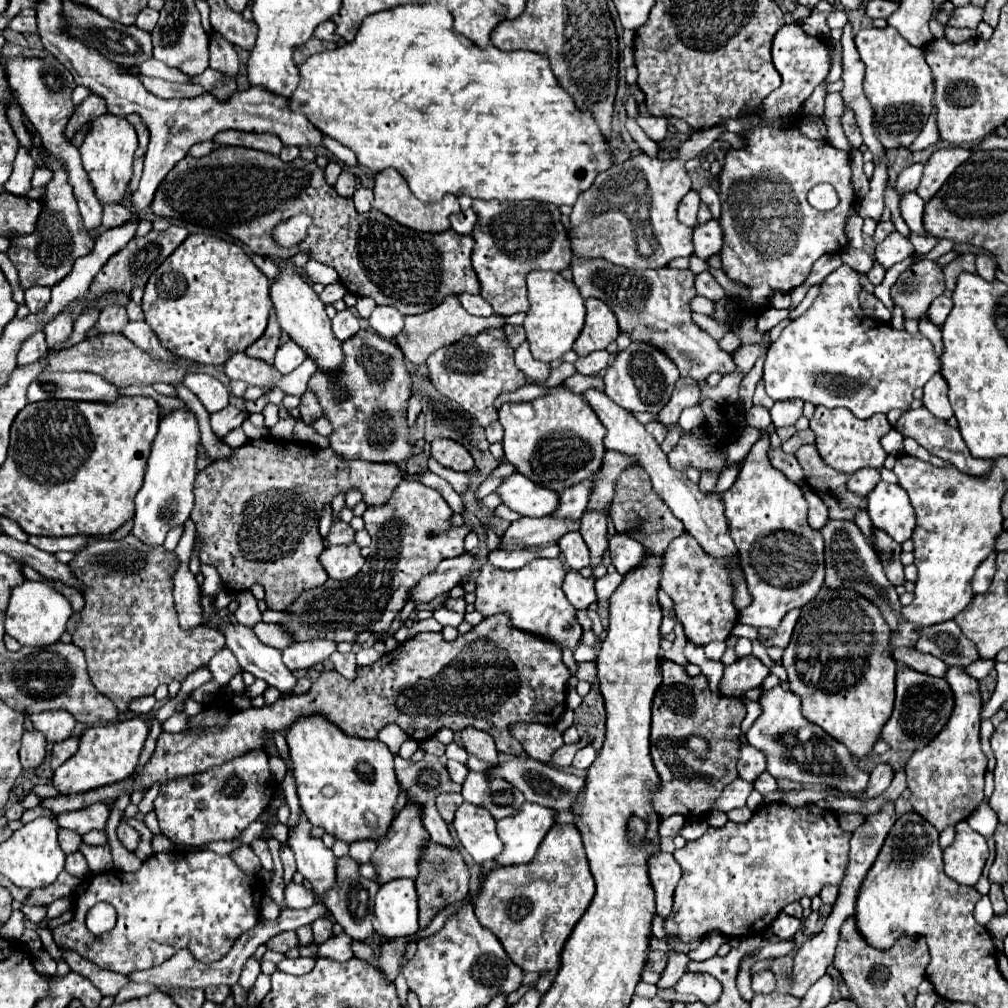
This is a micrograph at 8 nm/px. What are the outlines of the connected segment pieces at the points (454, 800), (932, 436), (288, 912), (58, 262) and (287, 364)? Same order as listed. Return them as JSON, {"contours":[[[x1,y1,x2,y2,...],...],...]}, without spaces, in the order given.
{"contours":[[[440,794,438,796,436,808,438,808,438,812,440,812,440,816,444,818,446,824,452,824,454,814,456,814,456,810,462,802,464,802,464,798,460,794]],[[924,406,918,408,918,410,908,410,908,412,904,412,904,414,898,418,898,422,896,422,894,428,896,428,900,434,904,434,904,436,914,438,914,440,916,440,920,446,924,446,930,454,934,454,934,456,938,456,938,458,942,458,942,460,952,462,954,466,958,466,958,470,962,470,962,472,966,472,966,474,982,476,982,474,986,474,986,472,992,468,992,460,972,458,972,454,970,454,970,450,966,448,966,444,964,444,964,440,962,440,958,428,952,428,952,426,948,426,944,420,934,418,934,414,930,414]],[[316,902,314,906,310,908,304,908,304,910,292,910,292,908,284,908,282,914,272,920,272,922,258,922,252,930,248,930,246,934,242,934,234,946,230,948,230,952,220,958,218,962,212,962,210,966,202,966,202,962,194,962,194,958,190,958,190,954,186,954,186,950,180,950,178,954,174,954,174,958,166,960,162,966,156,966,156,968,150,968,150,970,140,970,138,974,128,974,134,982,148,982,148,984,154,984,154,986,174,986,174,988,208,988,208,986,234,986,240,978,240,970,242,966,246,964,246,960,256,952,258,946,266,944,268,938,272,938,274,934,280,934,284,930,298,930,298,926,304,926,304,924,312,924,314,920,318,918,326,918,330,922,334,922,334,916,330,910,326,910,326,906,322,902]],[[48,156,48,168,54,170,54,178,46,184,46,194,42,198,46,200,46,206,42,218,38,218,38,226,32,234,12,238,12,244,6,252,18,270,20,284,24,290,36,284,54,286,70,272,74,260,90,252,94,246,90,234,86,234,82,226,82,218,78,214,74,194,70,190,70,184,66,182,66,172,62,170,62,166,58,166,58,160,52,156]],[[294,340,284,342,274,358,274,366,282,372,282,374,290,374,294,368,298,368,302,362,306,360,306,350,302,350,302,346,298,346]]]}

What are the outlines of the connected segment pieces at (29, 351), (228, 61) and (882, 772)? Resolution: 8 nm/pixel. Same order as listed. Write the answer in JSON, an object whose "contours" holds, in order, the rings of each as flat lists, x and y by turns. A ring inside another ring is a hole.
{"contours":[[[38,332,22,344,22,348,18,352,18,366,32,364,32,362,40,360,46,352,48,352,48,346,44,342,44,332]],[[210,32,208,36,210,36,210,68,222,70,226,74,236,74,240,62,234,44,218,32]],[[878,764,878,766,872,770,872,774,870,774,870,782,868,782,868,788,866,788,866,792,864,792,864,800,882,794,882,792,890,786,892,778,894,778,892,766,890,766,890,764]]]}

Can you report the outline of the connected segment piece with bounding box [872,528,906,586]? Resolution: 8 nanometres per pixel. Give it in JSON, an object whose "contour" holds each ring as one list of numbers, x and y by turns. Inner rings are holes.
{"contour":[[874,528,872,530,874,534,874,550,882,562,882,568,884,568,884,574,888,576,888,580,894,584,894,586,900,586,906,582,904,578,904,566,900,562,900,554,902,554,902,548,898,542,894,542,894,538,890,538,886,532]]}

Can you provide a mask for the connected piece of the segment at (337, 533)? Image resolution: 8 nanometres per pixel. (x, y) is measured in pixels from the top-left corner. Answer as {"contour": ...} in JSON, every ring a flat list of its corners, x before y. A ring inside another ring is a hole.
{"contour":[[338,520,332,524,330,528,330,534,326,538,328,544,352,544,354,542,354,530,350,524]]}

